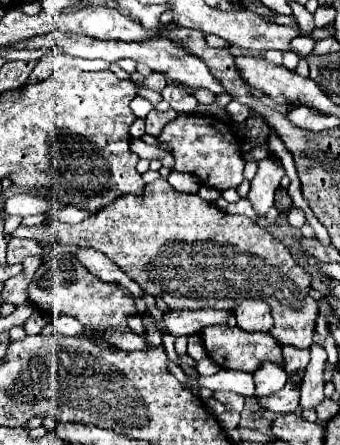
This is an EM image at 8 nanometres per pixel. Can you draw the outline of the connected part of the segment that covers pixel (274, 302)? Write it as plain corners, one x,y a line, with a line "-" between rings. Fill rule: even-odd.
157,179
145,187
145,195
123,195
123,199
111,203
103,211
89,215
77,225
55,223
53,227
35,225
19,227
19,235
37,241
55,241
61,245
83,245
93,247
107,255
125,275
129,275
143,291
153,297
161,297
169,309
237,309
245,299
227,299
237,297
237,293
259,293
271,307
273,331
271,335
279,345
295,345
299,349
313,343
315,319
317,319
317,301
309,295
311,275
295,263
289,249
283,247
269,231
259,227
255,221
243,215
229,215
219,211
213,203
201,199
197,193
179,193
165,179

